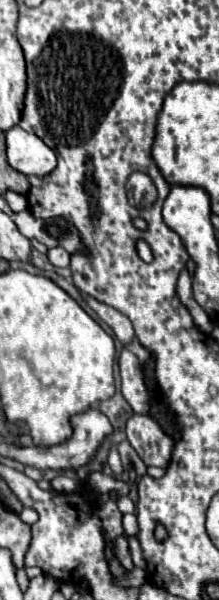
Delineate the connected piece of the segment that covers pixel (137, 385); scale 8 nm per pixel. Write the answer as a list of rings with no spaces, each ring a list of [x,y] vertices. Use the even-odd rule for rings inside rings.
[[[123,348],[119,356],[119,370],[121,370],[121,392],[123,398],[129,402],[133,412],[149,414],[151,412],[151,394],[143,380],[143,370],[135,354]]]

